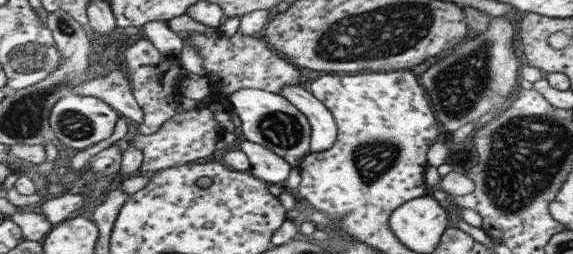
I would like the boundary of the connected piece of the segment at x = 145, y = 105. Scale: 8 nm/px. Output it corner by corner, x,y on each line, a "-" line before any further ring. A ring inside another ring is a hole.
146,37
126,49
125,59
134,97
145,111
144,120
138,127
139,133
147,136
154,135
167,121
179,113
179,106
181,107
181,101
183,101
181,80
189,77
191,73
185,70
181,58
163,55
158,47

